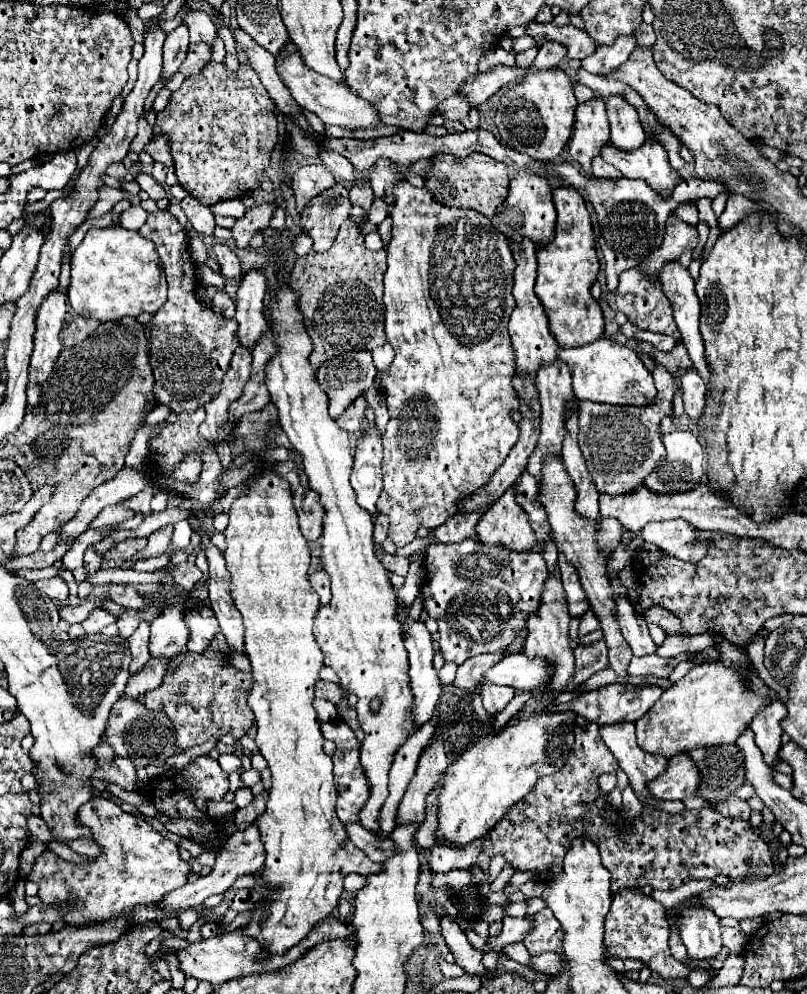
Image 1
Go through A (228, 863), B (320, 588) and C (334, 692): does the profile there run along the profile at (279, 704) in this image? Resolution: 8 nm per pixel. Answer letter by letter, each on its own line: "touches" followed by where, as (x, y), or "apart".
A: touches (262, 844)
B: touches (312, 588)
C: touches (313, 689)

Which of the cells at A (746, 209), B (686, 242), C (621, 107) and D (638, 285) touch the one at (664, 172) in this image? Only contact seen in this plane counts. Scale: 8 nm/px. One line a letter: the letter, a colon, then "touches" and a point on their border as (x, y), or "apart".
A: apart
B: apart
C: touches (626, 151)
D: apart

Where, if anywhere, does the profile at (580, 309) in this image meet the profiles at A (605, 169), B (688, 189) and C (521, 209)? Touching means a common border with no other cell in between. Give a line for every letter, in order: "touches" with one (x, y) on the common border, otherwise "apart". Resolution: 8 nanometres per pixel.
A: apart
B: touches (571, 186)
C: touches (554, 223)

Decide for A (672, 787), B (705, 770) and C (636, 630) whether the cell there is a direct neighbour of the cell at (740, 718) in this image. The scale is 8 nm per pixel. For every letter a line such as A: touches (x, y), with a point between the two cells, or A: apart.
A: touches (677, 753)
B: touches (710, 745)
C: apart

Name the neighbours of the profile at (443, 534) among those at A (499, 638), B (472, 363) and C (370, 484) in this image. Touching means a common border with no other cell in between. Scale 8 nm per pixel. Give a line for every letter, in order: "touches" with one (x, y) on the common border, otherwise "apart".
A: touches (456, 542)
B: touches (443, 522)
C: apart

